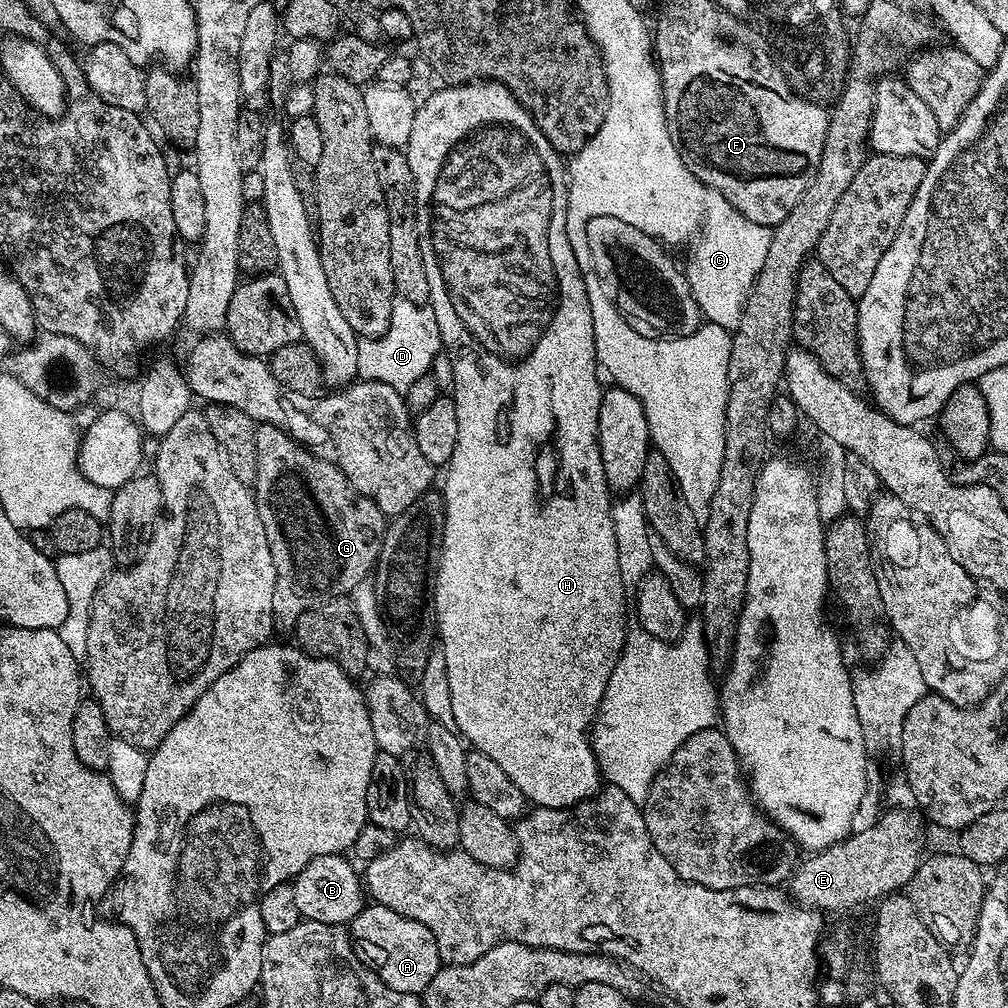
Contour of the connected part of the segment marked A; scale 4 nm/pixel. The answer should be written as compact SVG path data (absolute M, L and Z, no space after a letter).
M372 902L350 922L352 949L363 964L376 973L390 990L423 994L440 973L442 961L434 934L422 922L414 922L386 906Z

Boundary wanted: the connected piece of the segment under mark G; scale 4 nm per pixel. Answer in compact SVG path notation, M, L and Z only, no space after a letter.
M257 424L256 437L258 438L258 474L256 475L256 483L254 485L254 495L256 505L258 506L258 514L262 518L262 526L268 535L270 554L274 558L274 570L276 571L272 622L279 631L281 628L282 631L291 633L295 629L298 618L302 614L306 614L306 610L310 610L314 606L325 604L331 600L347 597L360 583L367 581L373 575L376 561L380 559L380 547L384 541L386 517L382 510L378 510L378 506L373 500L363 496L348 481L346 474L342 474L342 470L338 470L338 466L334 466L330 462L318 458L313 452L309 452L304 445L299 444L293 436L287 436L278 426L274 426L273 424Z

